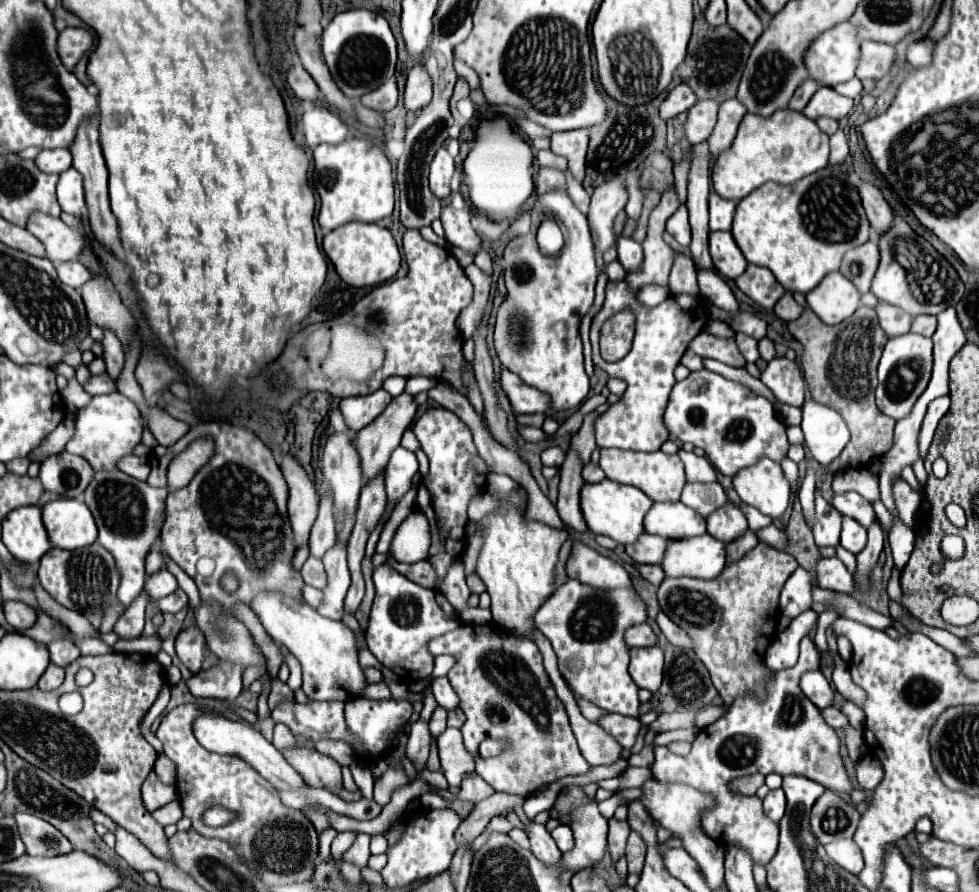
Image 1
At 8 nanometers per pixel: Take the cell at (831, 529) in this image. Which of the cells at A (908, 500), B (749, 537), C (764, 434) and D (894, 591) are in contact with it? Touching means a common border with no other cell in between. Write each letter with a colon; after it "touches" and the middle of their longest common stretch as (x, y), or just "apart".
A: apart
B: apart
C: apart
D: apart

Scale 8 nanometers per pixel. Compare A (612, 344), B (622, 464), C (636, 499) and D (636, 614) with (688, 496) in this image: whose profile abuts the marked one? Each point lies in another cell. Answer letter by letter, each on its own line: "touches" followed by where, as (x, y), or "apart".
A: apart
B: touches (681, 491)
C: apart
D: apart

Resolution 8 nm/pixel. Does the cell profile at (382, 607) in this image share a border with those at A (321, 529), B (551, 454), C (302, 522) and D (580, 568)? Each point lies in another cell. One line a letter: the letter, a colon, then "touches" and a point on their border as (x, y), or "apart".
A: apart
B: apart
C: apart
D: apart

